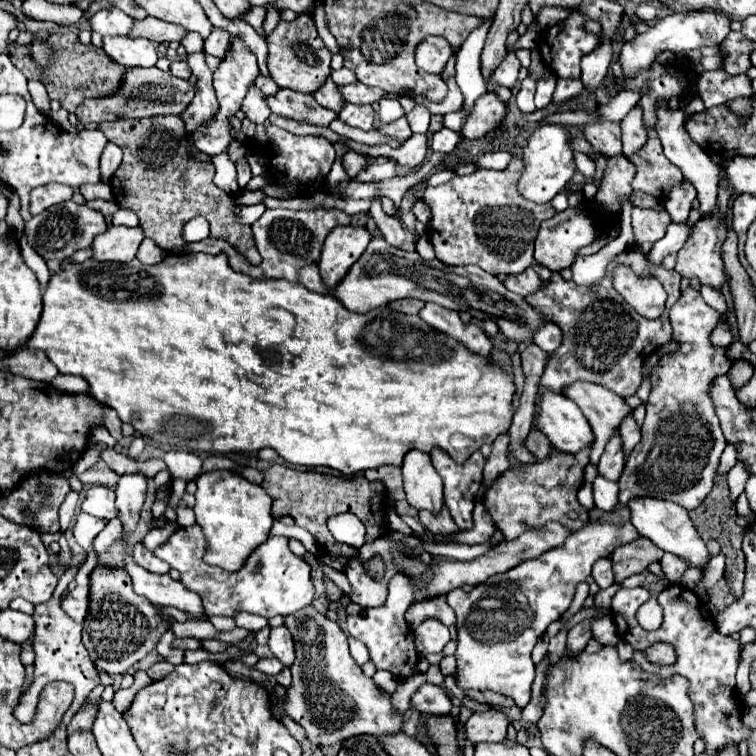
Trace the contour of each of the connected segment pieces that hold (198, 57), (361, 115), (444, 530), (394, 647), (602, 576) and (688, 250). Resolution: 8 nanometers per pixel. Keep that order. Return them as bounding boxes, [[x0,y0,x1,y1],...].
[[181,53,217,135],[339,103,373,131],[417,507,459,535],[345,567,433,681],[593,559,613,589],[675,217,725,289]]

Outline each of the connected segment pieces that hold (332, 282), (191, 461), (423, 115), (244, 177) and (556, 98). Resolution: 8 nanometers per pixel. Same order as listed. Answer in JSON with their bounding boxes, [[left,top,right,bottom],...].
[[317,225,371,291],[163,451,203,481],[407,105,431,133],[237,157,253,189],[553,79,583,103]]

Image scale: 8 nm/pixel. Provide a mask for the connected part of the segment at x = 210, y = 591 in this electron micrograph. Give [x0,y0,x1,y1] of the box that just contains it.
[153,525,313,617]

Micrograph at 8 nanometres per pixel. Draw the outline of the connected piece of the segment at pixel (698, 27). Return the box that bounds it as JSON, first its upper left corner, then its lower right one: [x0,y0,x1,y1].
[619,11,731,77]

